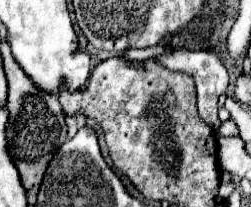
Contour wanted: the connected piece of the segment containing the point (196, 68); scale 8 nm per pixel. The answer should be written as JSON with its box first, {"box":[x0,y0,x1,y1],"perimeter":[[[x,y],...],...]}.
{"box":[156,50,228,132],"perimeter":[[[180,50],[162,54],[156,60],[168,70],[182,70],[190,74],[198,86],[198,112],[200,118],[216,132],[220,128],[218,98],[228,90],[228,70],[212,52],[206,50]]]}

